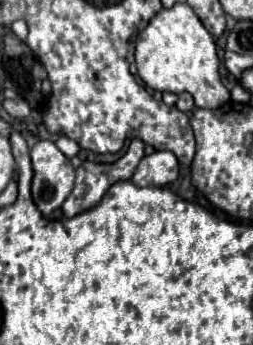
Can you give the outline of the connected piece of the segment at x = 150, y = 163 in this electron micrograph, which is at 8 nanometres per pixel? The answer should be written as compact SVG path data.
M156 151L146 155L132 177L132 183L138 187L162 187L178 179L178 161L170 151Z

